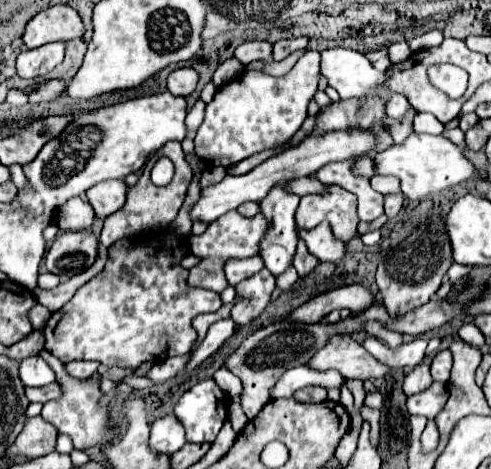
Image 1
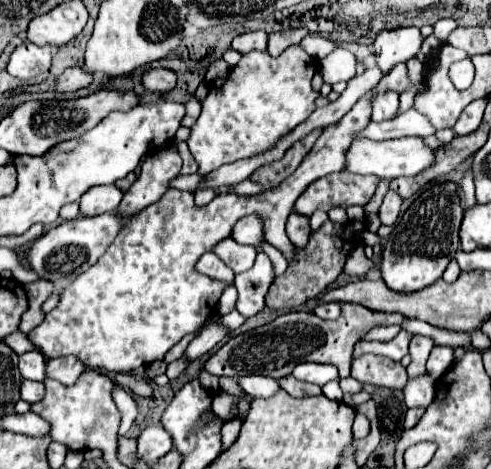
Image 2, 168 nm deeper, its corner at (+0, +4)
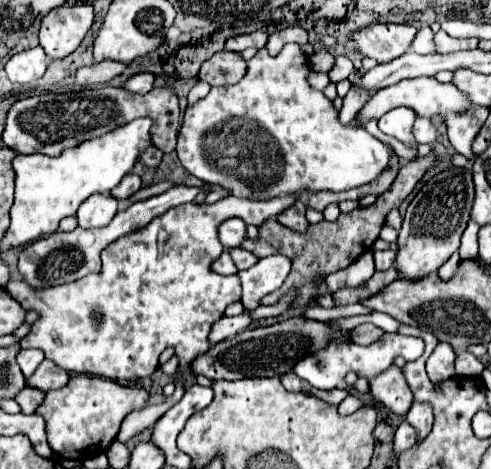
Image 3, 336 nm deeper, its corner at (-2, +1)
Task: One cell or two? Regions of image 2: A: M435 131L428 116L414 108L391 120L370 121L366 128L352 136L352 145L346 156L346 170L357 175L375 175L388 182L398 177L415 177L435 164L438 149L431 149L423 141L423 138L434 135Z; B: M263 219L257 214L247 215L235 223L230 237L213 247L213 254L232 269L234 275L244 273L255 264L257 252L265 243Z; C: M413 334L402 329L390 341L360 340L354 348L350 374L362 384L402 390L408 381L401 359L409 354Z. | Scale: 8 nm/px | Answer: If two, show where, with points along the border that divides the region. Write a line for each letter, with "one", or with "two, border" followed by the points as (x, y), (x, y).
A: two, border (422, 138), (412, 135), (384, 140), (372, 140), (366, 137), (354, 138), (352, 140)
B: two, border (230, 237), (242, 244), (250, 244), (257, 251)
C: two, border (354, 356), (371, 353), (386, 356), (399, 362)

